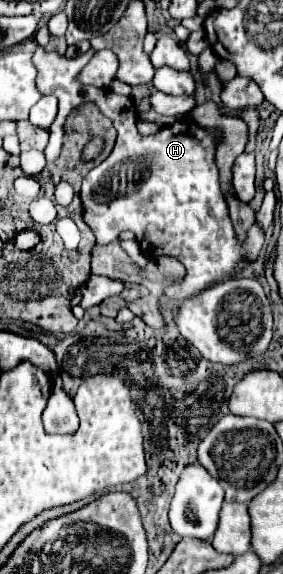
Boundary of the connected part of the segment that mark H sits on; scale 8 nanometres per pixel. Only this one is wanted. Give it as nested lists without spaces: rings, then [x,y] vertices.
[[[38,47],[34,53],[40,93],[58,97],[58,117],[56,123],[50,127],[44,155],[50,163],[60,155],[65,135],[64,123],[60,123],[60,119],[66,119],[82,103],[96,103],[100,113],[108,117],[118,131],[118,145],[114,145],[114,151],[108,159],[104,159],[84,177],[80,191],[84,223],[94,231],[100,245],[116,241],[120,231],[132,231],[142,253],[148,259],[178,259],[184,265],[186,274],[180,284],[173,284],[164,294],[182,302],[196,291],[208,287],[212,281],[226,279],[240,260],[247,259],[249,264],[256,260],[264,245],[265,233],[258,229],[258,225],[251,227],[249,255],[246,255],[246,249],[242,249],[236,241],[214,161],[216,131],[204,129],[194,121],[188,123],[180,120],[164,127],[154,137],[142,137],[136,129],[138,113],[130,97],[116,95],[110,89],[82,85],[78,81],[78,73],[92,59],[92,55],[94,49],[74,59],[58,53],[48,53],[42,47]]]

